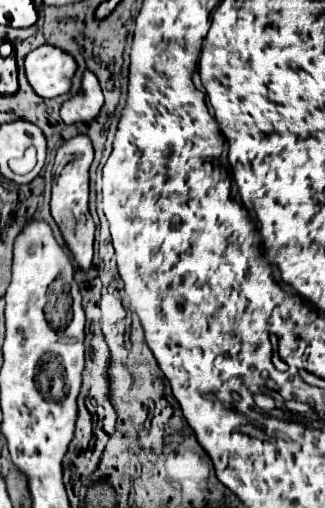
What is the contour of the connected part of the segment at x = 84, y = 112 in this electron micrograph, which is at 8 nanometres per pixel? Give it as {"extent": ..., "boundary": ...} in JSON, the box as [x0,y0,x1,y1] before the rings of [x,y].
{"extent":[60,71,104,125],"boundary":[[[86,71],[84,79],[82,79],[80,93],[76,97],[72,97],[72,99],[62,103],[60,115],[62,115],[62,121],[66,125],[84,123],[84,121],[96,119],[96,115],[100,113],[102,105],[104,105],[104,95],[100,91],[98,79],[96,79],[94,73]]]}

